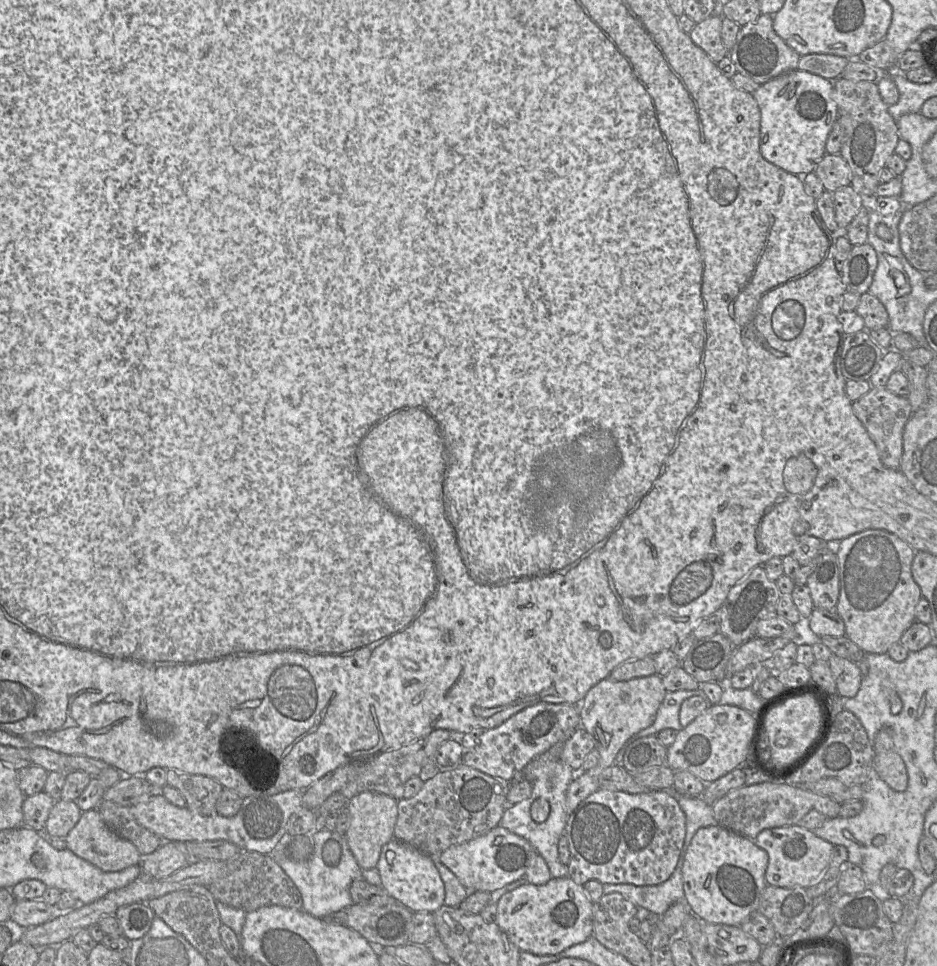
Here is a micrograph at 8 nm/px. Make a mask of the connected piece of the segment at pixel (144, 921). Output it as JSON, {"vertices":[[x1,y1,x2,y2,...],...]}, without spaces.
{"vertices":[[137,902,117,909,115,916,118,919,123,935,129,941,143,937,152,925,155,913,145,902]]}

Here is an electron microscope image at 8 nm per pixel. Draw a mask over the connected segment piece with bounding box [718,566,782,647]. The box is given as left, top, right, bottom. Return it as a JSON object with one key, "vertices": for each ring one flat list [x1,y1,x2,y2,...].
{"vertices":[[756,566,730,590,726,600,718,610,720,631,735,647,756,637,756,628,761,620,777,616,776,607,782,593,775,581,767,577,764,566]]}

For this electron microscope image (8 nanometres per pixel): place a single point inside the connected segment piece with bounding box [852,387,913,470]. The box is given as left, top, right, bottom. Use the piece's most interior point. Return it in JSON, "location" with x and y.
{"location":[884,414]}

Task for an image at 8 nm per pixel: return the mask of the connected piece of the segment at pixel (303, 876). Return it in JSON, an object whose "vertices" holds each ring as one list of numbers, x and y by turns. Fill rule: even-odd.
{"vertices":[[326,829,314,830,310,834,312,839,312,854,308,859,302,861,293,860,288,857,286,850,288,836,285,835,269,855,280,865,299,889,302,897,302,910,317,918,324,918,351,906,353,900,350,895,350,886,354,880,361,878,363,869,352,854,345,835,340,835,335,831],[330,839,336,840,341,846,340,862,334,867,328,866,322,857,322,848,325,842]]}

